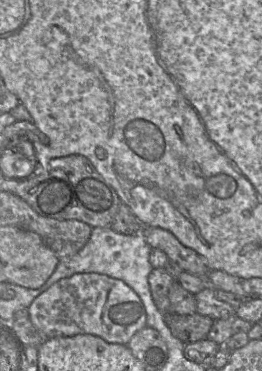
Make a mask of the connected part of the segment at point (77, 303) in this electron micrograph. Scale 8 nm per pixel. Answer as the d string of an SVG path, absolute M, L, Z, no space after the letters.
M78 273L55 282L33 300L28 308L29 318L46 339L92 334L109 343L127 345L132 336L146 326L147 314L138 294L122 280L98 273Z

